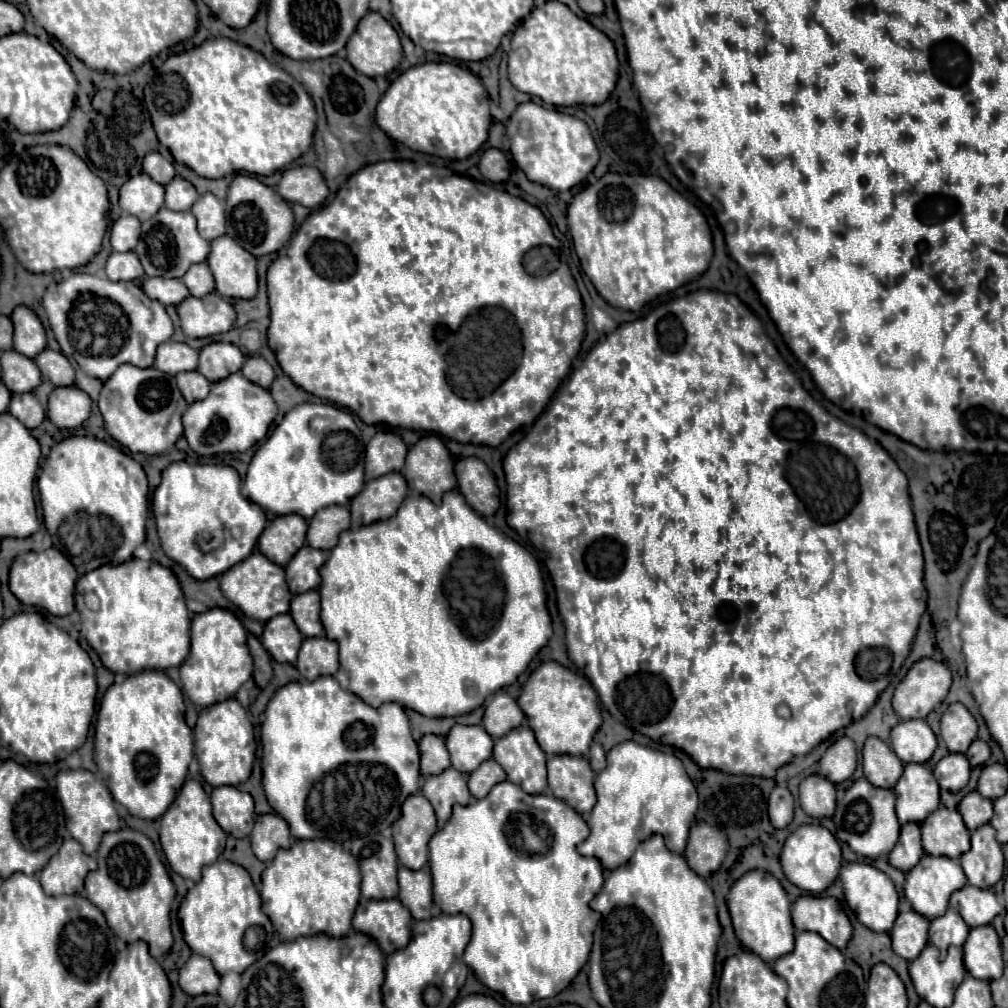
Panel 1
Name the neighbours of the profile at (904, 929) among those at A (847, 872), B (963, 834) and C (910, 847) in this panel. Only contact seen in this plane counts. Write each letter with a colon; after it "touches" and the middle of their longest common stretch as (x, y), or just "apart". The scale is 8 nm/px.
A: touches (893, 922)
B: apart
C: apart

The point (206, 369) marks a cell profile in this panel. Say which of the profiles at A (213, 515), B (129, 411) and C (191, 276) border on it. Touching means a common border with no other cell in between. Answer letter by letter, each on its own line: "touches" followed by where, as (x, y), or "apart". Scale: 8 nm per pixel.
A: apart
B: apart
C: apart

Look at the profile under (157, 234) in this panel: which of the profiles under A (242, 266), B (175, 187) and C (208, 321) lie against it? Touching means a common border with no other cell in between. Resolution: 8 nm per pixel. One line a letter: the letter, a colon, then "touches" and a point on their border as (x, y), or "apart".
A: touches (208, 251)
B: touches (176, 210)
C: apart

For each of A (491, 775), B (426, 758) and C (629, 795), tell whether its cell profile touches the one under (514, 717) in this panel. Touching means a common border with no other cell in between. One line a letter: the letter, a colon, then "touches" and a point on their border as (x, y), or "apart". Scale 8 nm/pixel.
A: apart
B: apart
C: apart

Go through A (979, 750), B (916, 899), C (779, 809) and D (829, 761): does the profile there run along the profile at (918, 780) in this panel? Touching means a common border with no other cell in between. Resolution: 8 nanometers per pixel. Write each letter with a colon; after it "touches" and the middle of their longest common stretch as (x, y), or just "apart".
A: apart
B: apart
C: apart
D: apart

